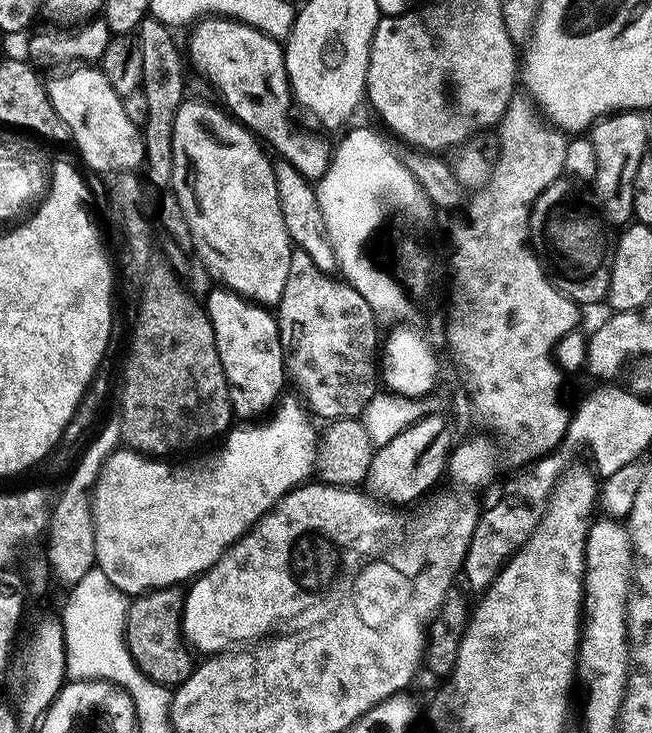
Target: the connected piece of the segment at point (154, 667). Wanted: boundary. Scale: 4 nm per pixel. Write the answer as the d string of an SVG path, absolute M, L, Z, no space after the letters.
M176 586L145 592L129 603L126 614L124 641L128 643L132 660L142 670L142 674L169 690L186 682L194 667L193 653L185 641L184 630L180 627L180 619L184 616L184 595Z

